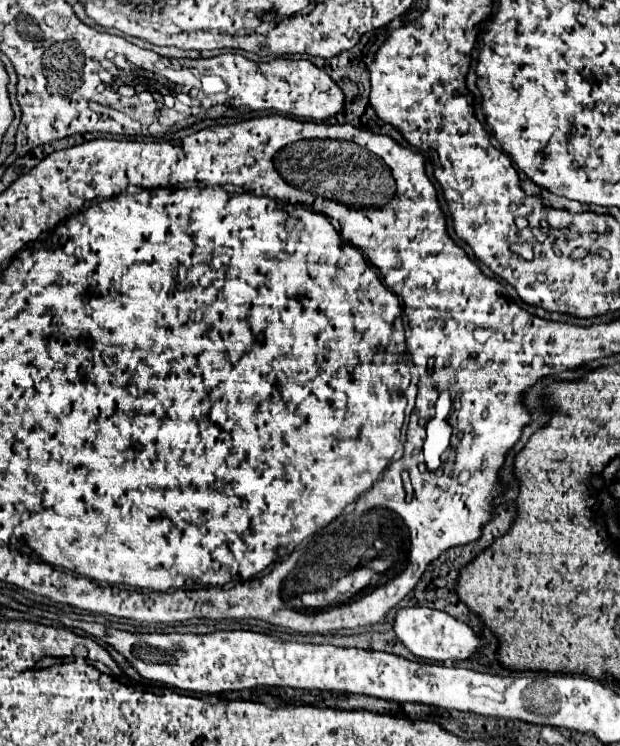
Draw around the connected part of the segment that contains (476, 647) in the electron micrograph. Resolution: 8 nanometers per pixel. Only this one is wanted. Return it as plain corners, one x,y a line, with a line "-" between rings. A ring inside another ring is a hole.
413,606
413,608
399,608
393,620
395,636
401,640
401,644
413,652
419,658
425,660
467,660
469,656
477,654
485,645
485,641
465,624
449,616
447,612
425,608
425,606
-
463,652
463,658
461,658

